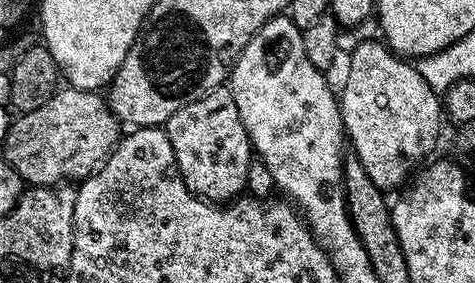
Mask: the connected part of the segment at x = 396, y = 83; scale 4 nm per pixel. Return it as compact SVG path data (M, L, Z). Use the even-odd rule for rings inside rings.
M374 38L363 42L363 44L359 44L359 46L350 53L350 58L351 67L350 75L348 75L348 83L346 83L343 94L338 97L338 105L341 108L341 119L344 122L345 133L353 153L356 155L363 168L367 171L368 179L383 192L390 192L389 190L401 185L406 177L407 180L414 173L413 168L425 156L429 155L436 146L439 140L439 132L441 130L441 118L443 122L443 106L438 93L435 93L431 86L423 80L423 76L421 76L420 72L417 70L416 65L401 58L400 55L394 54L394 52L382 41Z

